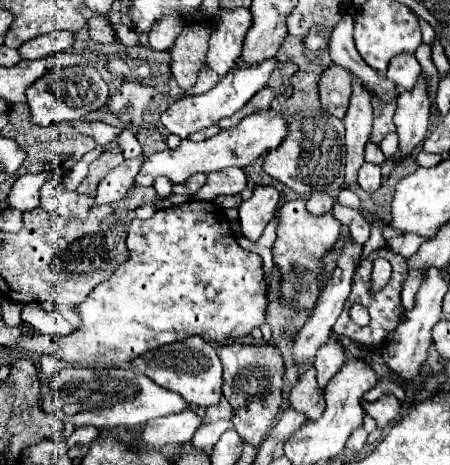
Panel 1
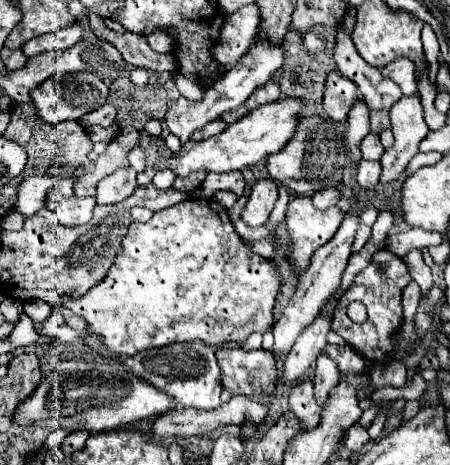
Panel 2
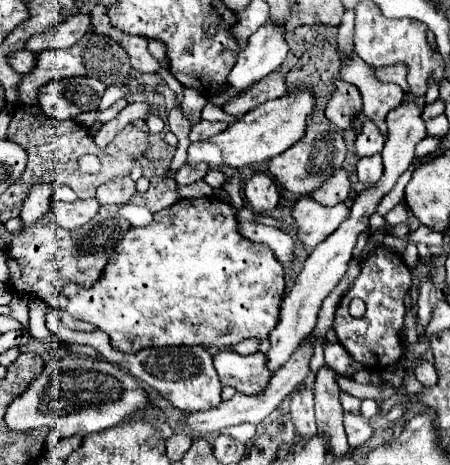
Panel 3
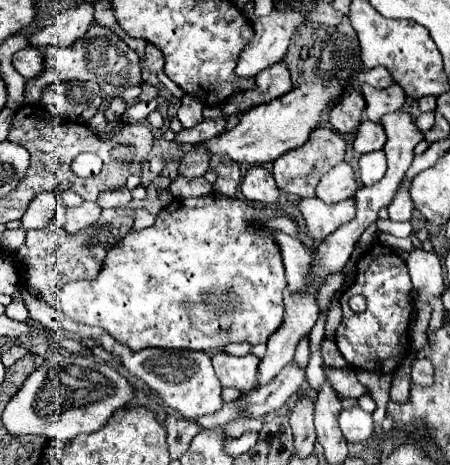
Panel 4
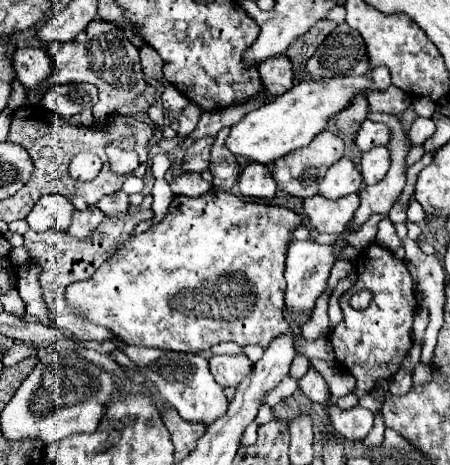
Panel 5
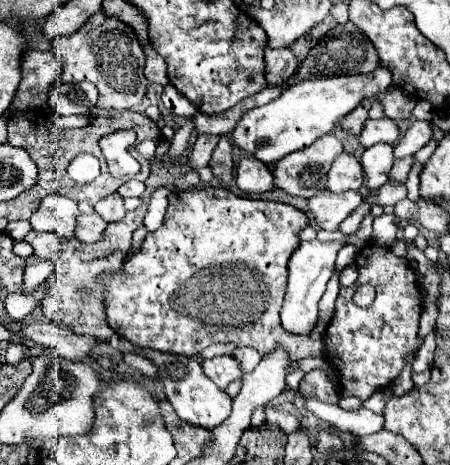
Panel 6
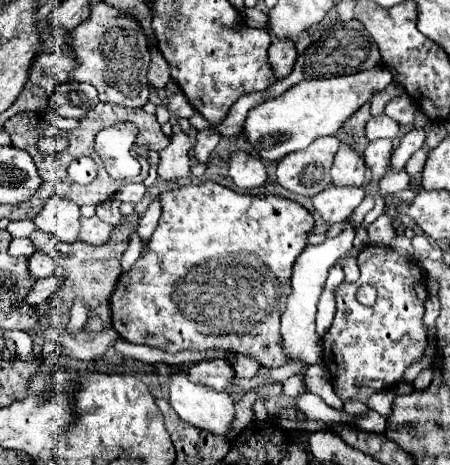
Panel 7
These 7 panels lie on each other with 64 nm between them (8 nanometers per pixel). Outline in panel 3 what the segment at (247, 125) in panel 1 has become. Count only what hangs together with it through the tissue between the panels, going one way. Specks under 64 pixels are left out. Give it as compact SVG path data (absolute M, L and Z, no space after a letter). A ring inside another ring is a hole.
M306 88L290 92L278 100L260 104L258 108L246 112L236 124L228 126L224 132L212 136L210 140L202 142L192 142L188 148L188 162L200 164L206 162L208 166L222 168L222 166L232 166L232 168L242 168L242 166L252 166L260 162L268 162L274 156L282 154L286 148L292 148L298 140L302 140L310 116L316 112L316 96L308 92Z

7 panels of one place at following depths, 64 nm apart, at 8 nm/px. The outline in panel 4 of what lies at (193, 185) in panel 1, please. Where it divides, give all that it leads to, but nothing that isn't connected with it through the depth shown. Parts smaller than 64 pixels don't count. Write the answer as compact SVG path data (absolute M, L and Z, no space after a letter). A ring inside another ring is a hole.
M196 144L180 160L178 172L180 176L186 176L186 178L198 178L198 176L204 176L204 172L208 170L208 164L210 164L210 156L204 152L204 148L200 148L200 144Z

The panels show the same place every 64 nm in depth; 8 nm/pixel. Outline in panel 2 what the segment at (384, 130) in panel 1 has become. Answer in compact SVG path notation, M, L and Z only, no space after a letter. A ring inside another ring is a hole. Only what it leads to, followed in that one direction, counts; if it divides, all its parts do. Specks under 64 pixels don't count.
M388 110L384 112L372 112L370 114L370 124L372 124L372 132L380 134L384 128L390 128L390 120L388 120Z

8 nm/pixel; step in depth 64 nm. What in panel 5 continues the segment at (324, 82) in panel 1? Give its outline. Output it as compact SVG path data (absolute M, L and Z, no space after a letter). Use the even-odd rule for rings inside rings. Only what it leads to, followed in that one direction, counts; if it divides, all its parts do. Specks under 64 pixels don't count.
M356 96L352 100L352 104L340 112L336 116L336 126L338 130L344 134L344 136L356 136L356 132L360 130L360 124L366 120L366 114L368 114L368 100L366 96Z

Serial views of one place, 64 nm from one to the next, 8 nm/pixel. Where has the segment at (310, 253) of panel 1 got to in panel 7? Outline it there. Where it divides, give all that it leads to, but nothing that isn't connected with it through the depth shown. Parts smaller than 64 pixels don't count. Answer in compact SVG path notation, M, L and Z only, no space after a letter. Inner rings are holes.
M326 188L312 198L314 208L322 214L328 224L344 222L356 206L366 198L366 190L360 188Z

